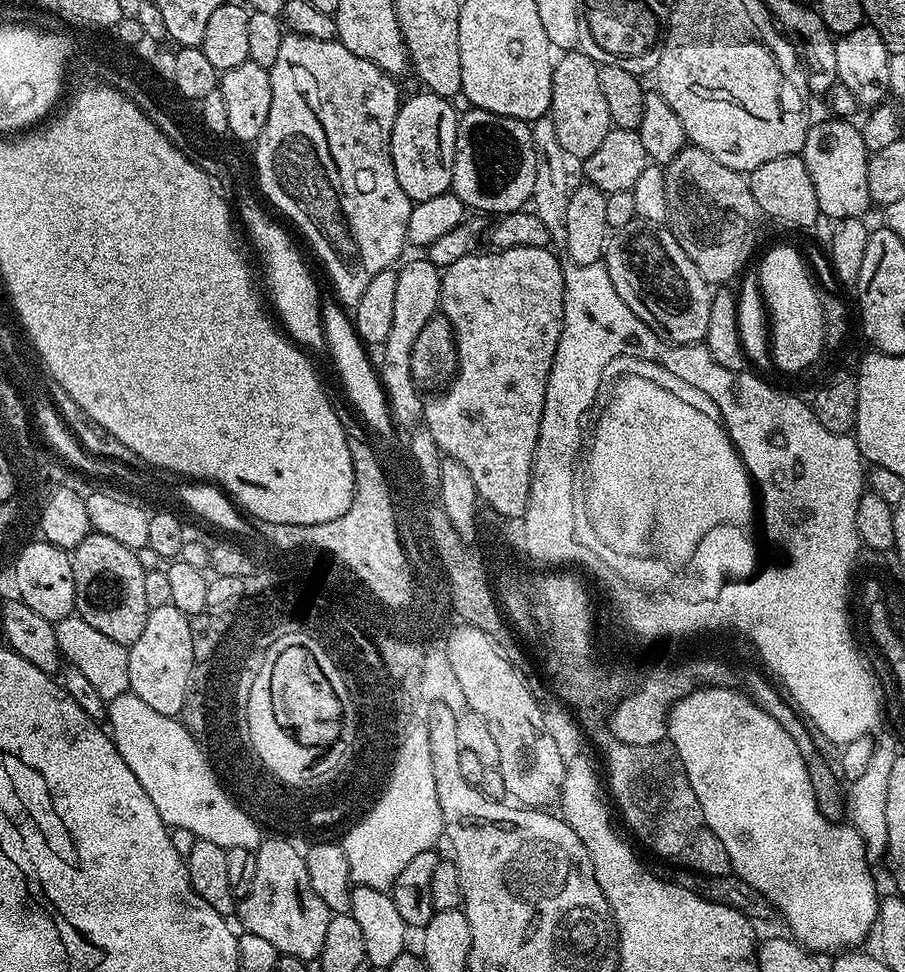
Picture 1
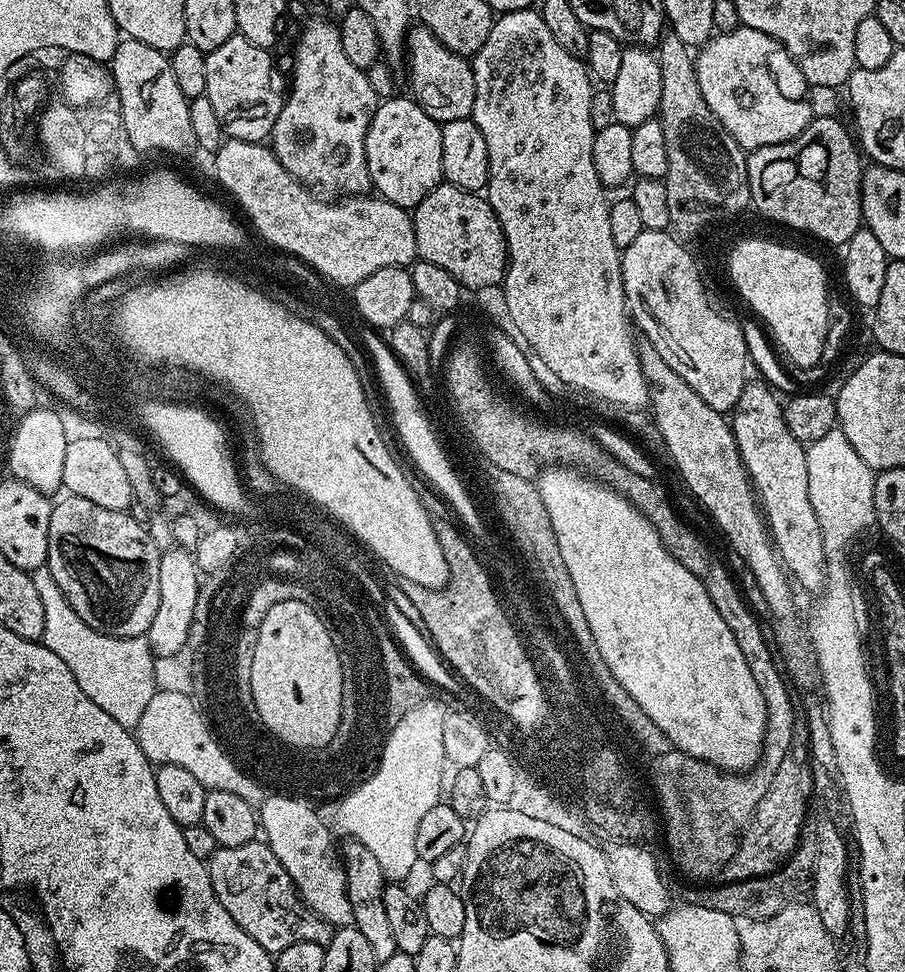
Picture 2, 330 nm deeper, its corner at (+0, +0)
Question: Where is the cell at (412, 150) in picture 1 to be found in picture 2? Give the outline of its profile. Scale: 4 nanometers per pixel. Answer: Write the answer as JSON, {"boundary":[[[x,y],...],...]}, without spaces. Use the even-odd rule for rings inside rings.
{"boundary":[[[385,99],[377,103],[366,134],[366,166],[372,188],[383,199],[411,210],[441,183],[444,174],[442,134],[440,125],[416,105],[415,99],[400,99]]]}

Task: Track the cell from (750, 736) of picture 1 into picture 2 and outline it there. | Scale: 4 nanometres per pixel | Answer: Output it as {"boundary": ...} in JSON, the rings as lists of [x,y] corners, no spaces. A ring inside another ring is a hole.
{"boundary":[[[572,466],[545,467],[539,475],[540,487],[544,490],[544,508],[548,512],[552,512],[554,534],[560,536],[562,562],[566,566],[566,570],[570,572],[570,579],[577,591],[578,600],[582,604],[582,611],[586,614],[586,622],[592,635],[595,651],[597,653],[600,651],[599,659],[604,661],[613,672],[614,678],[625,688],[626,694],[630,694],[631,698],[634,698],[634,702],[641,707],[646,716],[654,722],[654,725],[664,728],[664,733],[672,736],[672,741],[675,744],[681,744],[682,750],[696,752],[697,758],[716,760],[716,764],[724,766],[743,767],[744,764],[752,764],[752,760],[756,760],[756,752],[760,752],[760,746],[764,743],[764,736],[768,732],[766,730],[768,719],[766,718],[764,692],[758,690],[758,682],[754,682],[754,676],[738,648],[738,643],[734,640],[729,627],[726,626],[725,619],[714,608],[710,594],[707,593],[705,581],[682,566],[682,562],[678,562],[678,558],[674,558],[674,554],[670,554],[670,550],[666,550],[658,530],[625,496],[614,491],[607,484],[601,484],[599,480],[583,471],[570,467]]]}

